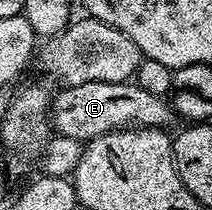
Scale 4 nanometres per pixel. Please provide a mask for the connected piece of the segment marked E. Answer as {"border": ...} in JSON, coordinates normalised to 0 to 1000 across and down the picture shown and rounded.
{"border":[[[429,390],[425,400],[368,400],[363,410],[302,410],[283,433],[259,433],[241,471],[236,586],[241,614],[264,638],[330,648],[387,686],[410,686],[439,657],[509,638],[528,619],[575,619],[651,600],[807,605],[821,529],[774,467],[708,457],[665,410],[604,390]]]}

